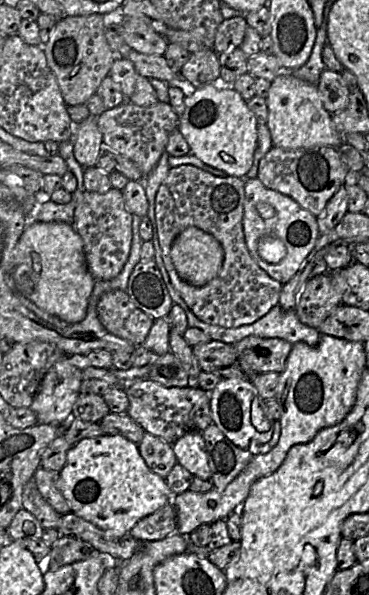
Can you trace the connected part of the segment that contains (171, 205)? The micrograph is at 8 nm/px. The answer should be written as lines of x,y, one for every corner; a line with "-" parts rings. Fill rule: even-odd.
183,164
170,168
155,199
162,258
172,284
199,320
224,328
238,328
263,317
278,304
283,286
257,265
247,248
243,230
244,184
245,180
240,177
218,177
196,166
-
190,226
213,235
224,251
218,275
201,287
184,281
176,271
171,258
174,239

